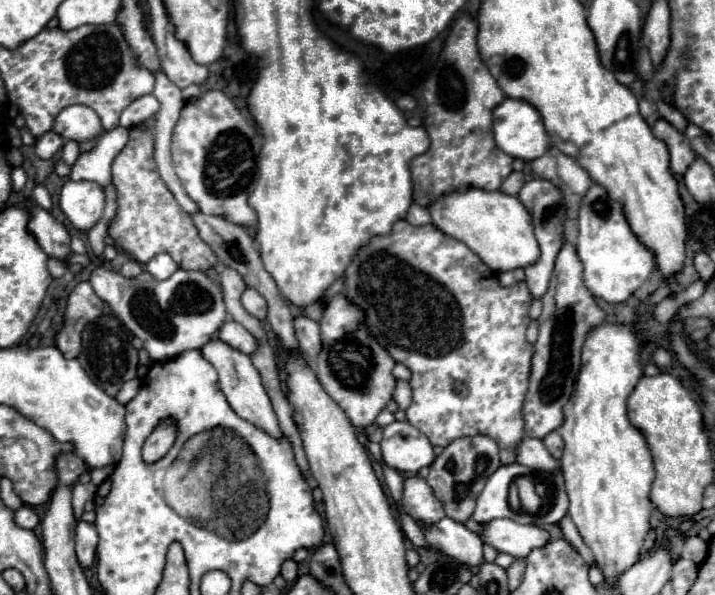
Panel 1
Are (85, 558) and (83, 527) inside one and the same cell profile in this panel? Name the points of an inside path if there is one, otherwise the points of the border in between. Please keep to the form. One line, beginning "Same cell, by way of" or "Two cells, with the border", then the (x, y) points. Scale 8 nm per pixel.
Same cell, by way of (81, 554)

